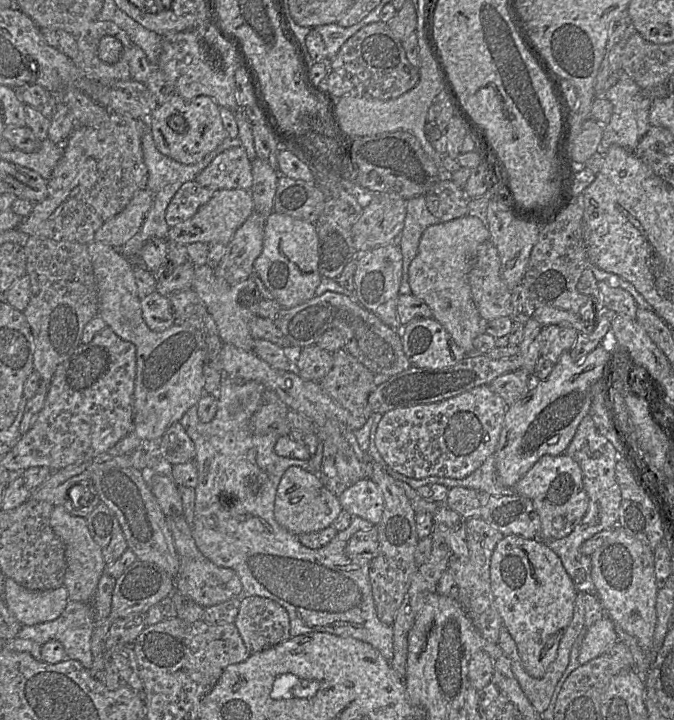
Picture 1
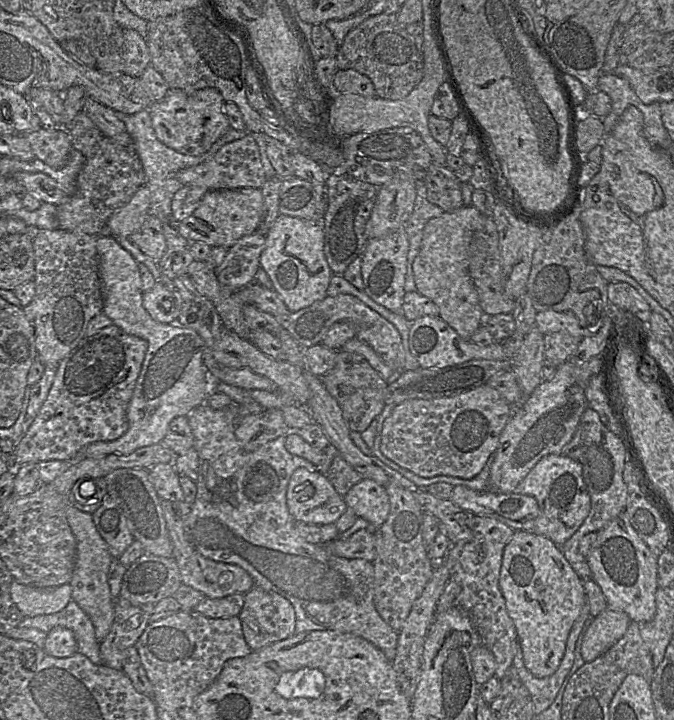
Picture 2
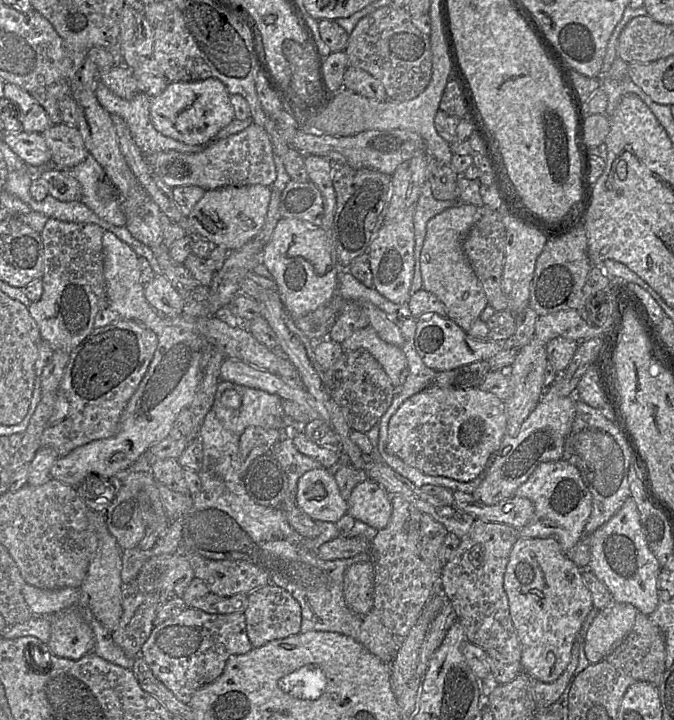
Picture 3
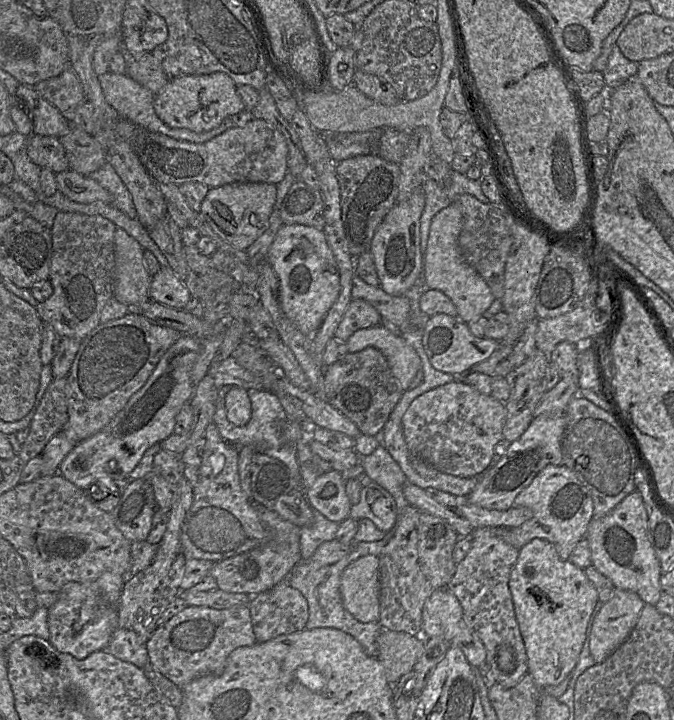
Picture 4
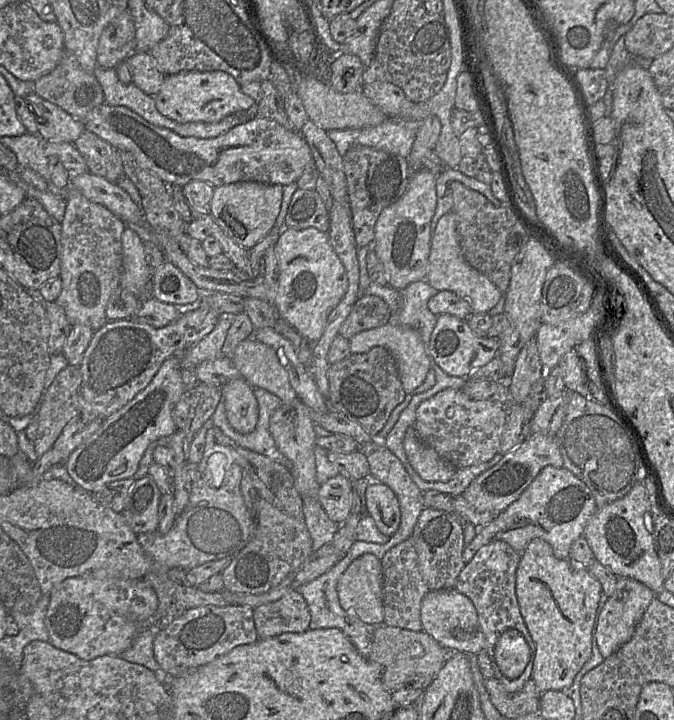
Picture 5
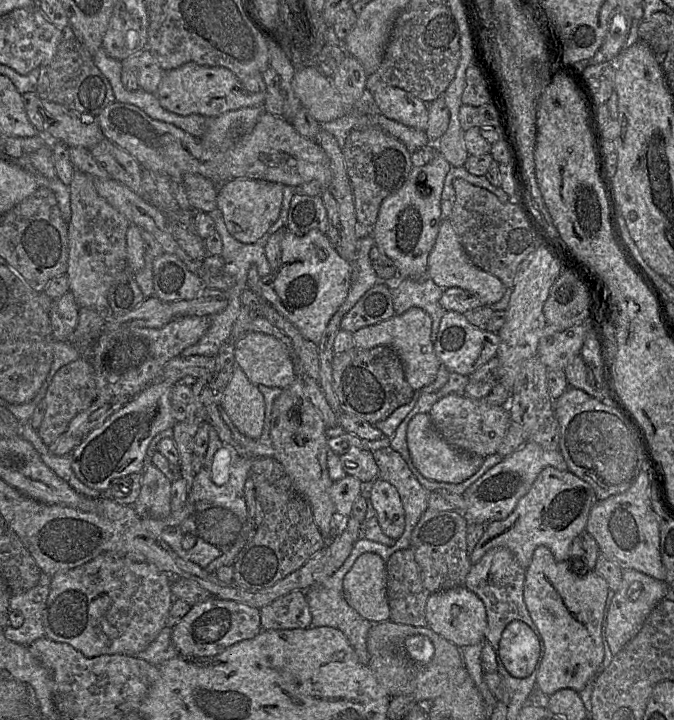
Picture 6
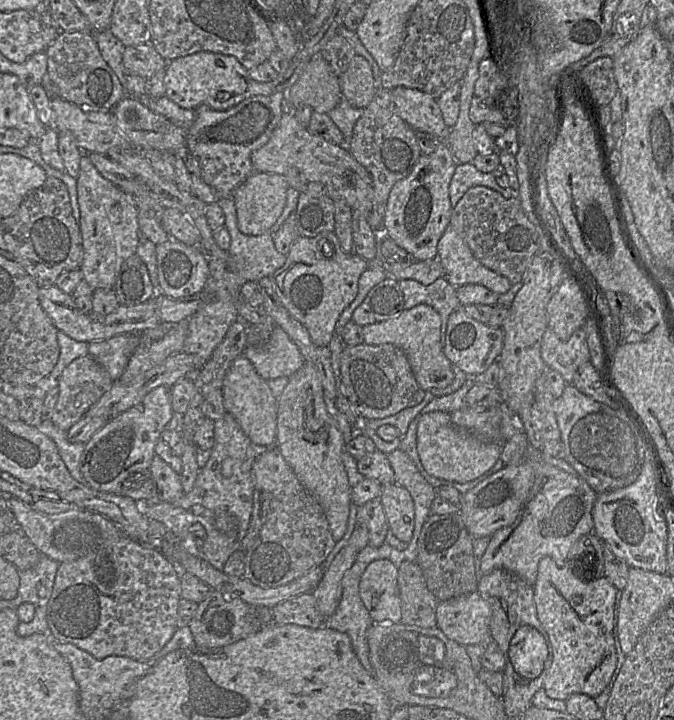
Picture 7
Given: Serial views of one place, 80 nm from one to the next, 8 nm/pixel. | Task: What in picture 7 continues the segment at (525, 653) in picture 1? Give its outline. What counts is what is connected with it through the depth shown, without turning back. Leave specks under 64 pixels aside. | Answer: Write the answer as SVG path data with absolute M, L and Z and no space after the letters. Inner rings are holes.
M551 557L541 558L533 586L537 617L549 636L553 654L552 664L545 675L542 688L550 698L563 701L575 693L596 698L609 686L612 686L618 659L614 624L621 591L605 576L595 577L593 573L587 577L580 577L572 569L573 561L574 558L570 558L565 565L559 566Z

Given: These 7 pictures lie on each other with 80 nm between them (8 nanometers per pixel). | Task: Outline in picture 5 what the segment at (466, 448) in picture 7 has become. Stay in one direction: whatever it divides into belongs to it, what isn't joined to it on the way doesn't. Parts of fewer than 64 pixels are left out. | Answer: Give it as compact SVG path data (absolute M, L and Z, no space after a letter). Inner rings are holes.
M413 426L407 429L404 448L412 468L427 482L447 482L457 471L456 467L420 439Z

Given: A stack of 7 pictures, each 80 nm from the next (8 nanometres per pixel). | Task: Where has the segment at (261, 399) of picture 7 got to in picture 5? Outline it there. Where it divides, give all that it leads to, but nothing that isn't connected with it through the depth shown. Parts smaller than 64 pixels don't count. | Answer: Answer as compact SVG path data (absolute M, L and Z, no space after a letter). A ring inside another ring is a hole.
M240 376L222 387L222 397L230 424L240 433L252 432L259 417L259 407L253 387Z

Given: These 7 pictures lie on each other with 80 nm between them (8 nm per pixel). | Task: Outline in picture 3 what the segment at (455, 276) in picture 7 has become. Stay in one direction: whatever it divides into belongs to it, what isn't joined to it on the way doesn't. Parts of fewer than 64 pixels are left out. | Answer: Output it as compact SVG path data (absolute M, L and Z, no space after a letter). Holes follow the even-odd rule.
M459 199L457 201L456 206L445 209L427 222L420 251L420 271L422 289L436 295L445 305L446 316L467 332L479 319L488 301L462 248L462 243L473 225L477 207L462 203Z

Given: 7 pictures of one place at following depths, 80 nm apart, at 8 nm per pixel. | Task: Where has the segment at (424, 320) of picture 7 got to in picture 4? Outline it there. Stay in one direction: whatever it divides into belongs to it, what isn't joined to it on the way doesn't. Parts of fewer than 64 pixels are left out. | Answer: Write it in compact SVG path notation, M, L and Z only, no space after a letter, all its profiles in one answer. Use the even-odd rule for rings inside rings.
M381 323L357 330L346 341L346 345L348 353L355 353L367 347L380 350L404 392L409 390L412 380L421 370L421 360L414 348L400 334L392 333Z

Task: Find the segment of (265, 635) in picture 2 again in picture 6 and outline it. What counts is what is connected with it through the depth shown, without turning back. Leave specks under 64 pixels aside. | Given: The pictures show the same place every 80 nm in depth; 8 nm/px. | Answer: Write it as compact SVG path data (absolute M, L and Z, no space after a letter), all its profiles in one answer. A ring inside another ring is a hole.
M293 591L260 609L264 630L309 628L312 614L305 591Z

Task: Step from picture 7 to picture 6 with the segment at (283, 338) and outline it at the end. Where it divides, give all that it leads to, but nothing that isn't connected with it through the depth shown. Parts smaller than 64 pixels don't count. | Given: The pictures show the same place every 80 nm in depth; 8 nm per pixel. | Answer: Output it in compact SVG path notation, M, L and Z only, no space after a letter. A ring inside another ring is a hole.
M248 332L236 341L235 362L255 385L285 389L296 379L292 353L280 340L262 332Z

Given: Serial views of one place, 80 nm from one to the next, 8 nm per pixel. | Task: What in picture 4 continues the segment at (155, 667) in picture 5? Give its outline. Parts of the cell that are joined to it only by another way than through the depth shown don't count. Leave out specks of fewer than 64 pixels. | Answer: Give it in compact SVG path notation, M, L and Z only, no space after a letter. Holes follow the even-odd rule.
M116 629L103 651L122 661L132 663L141 669L150 663L146 642L133 630Z

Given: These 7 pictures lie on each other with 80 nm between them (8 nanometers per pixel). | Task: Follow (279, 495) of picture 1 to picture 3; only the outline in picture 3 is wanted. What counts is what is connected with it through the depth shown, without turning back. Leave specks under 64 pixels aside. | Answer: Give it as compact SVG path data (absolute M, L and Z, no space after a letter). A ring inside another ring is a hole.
M327 468L308 471L299 478L295 502L315 521L336 523L348 512L347 501L342 498L334 475Z

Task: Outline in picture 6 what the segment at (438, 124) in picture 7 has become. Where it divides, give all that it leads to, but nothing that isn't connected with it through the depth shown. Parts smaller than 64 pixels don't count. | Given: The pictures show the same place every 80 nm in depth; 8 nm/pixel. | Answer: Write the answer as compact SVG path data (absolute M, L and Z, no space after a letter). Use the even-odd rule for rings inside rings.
M381 86L374 91L368 91L380 114L386 118L418 130L425 130L428 123L428 103L411 93L394 86Z

